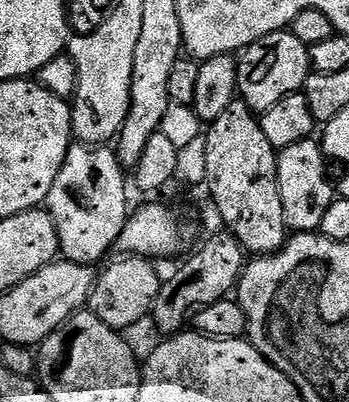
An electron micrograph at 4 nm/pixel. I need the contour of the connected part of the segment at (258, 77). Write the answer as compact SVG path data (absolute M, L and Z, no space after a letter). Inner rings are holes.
M292 31L272 32L270 36L264 36L250 48L244 49L237 66L239 96L252 112L260 114L271 110L275 102L283 102L283 98L301 92L310 74L307 45L299 42Z

